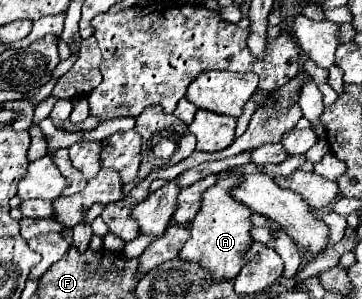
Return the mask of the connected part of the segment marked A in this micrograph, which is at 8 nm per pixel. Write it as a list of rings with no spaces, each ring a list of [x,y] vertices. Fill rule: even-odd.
[[[240,177],[218,179],[218,183],[202,195],[202,207],[192,221],[192,237],[180,251],[180,259],[198,261],[214,275],[214,279],[234,279],[240,273],[242,265],[246,265],[244,255],[246,249],[250,249],[252,245],[252,211],[240,201],[236,201],[230,193],[234,187],[238,187],[238,183]]]

